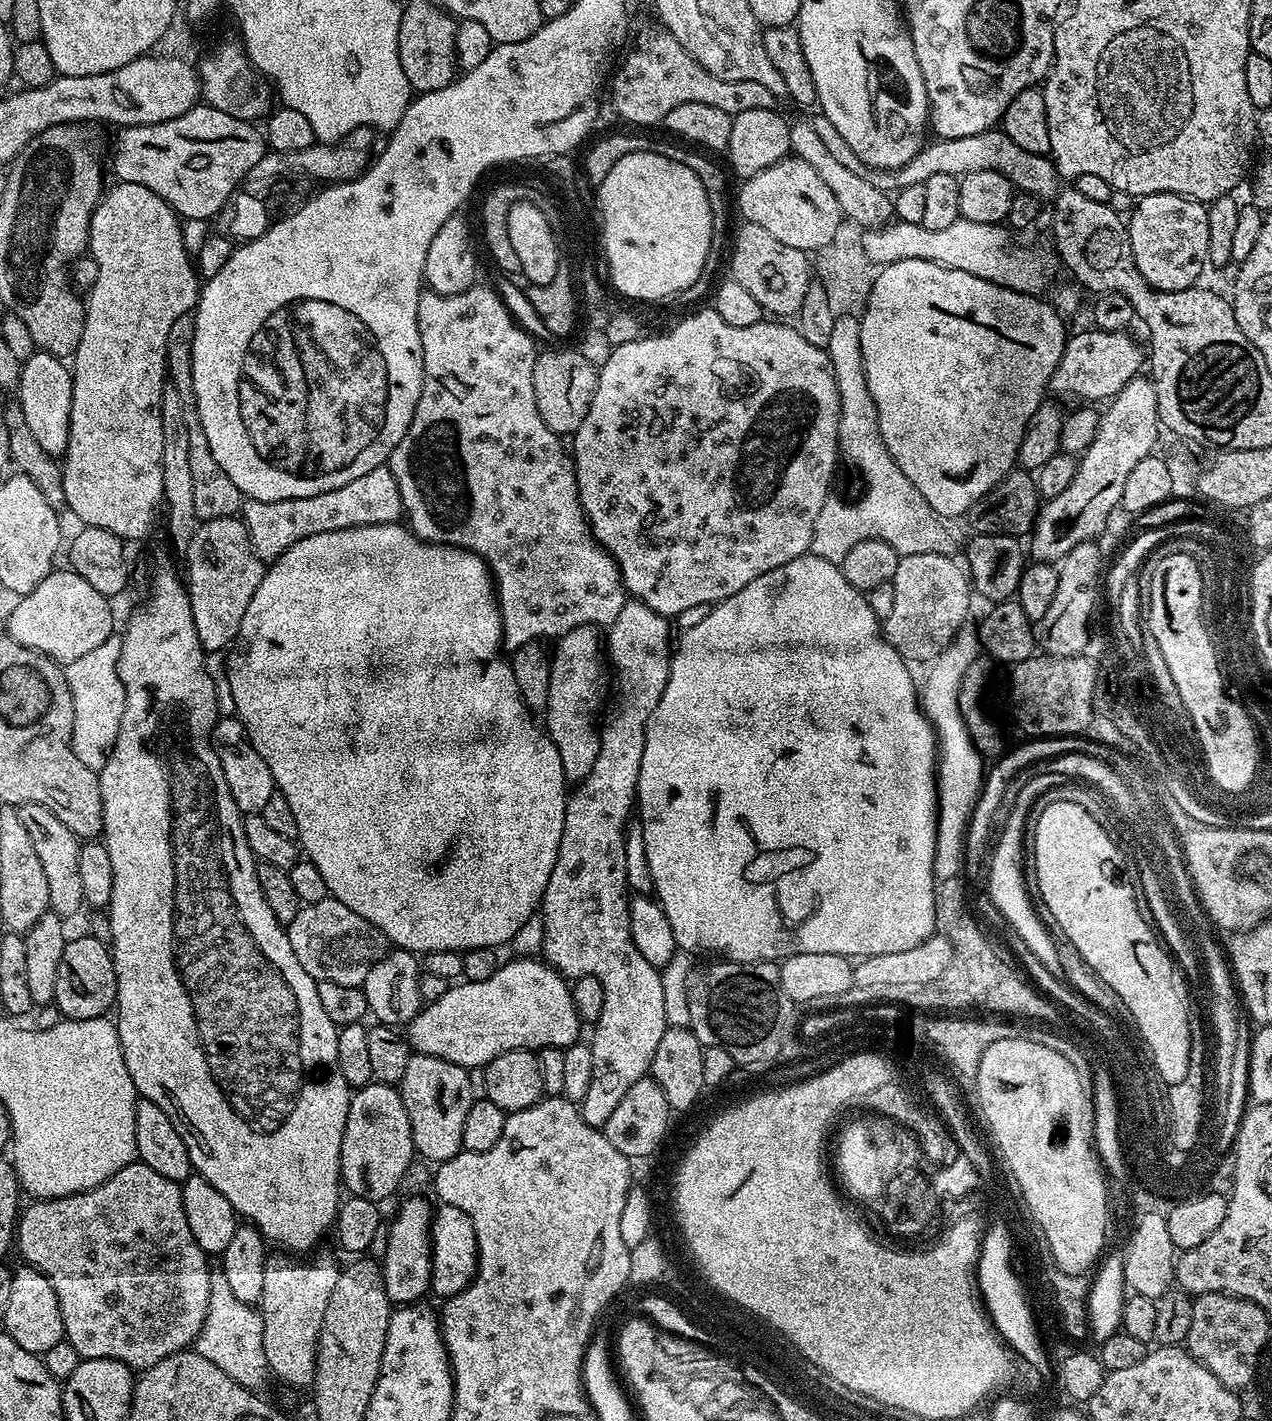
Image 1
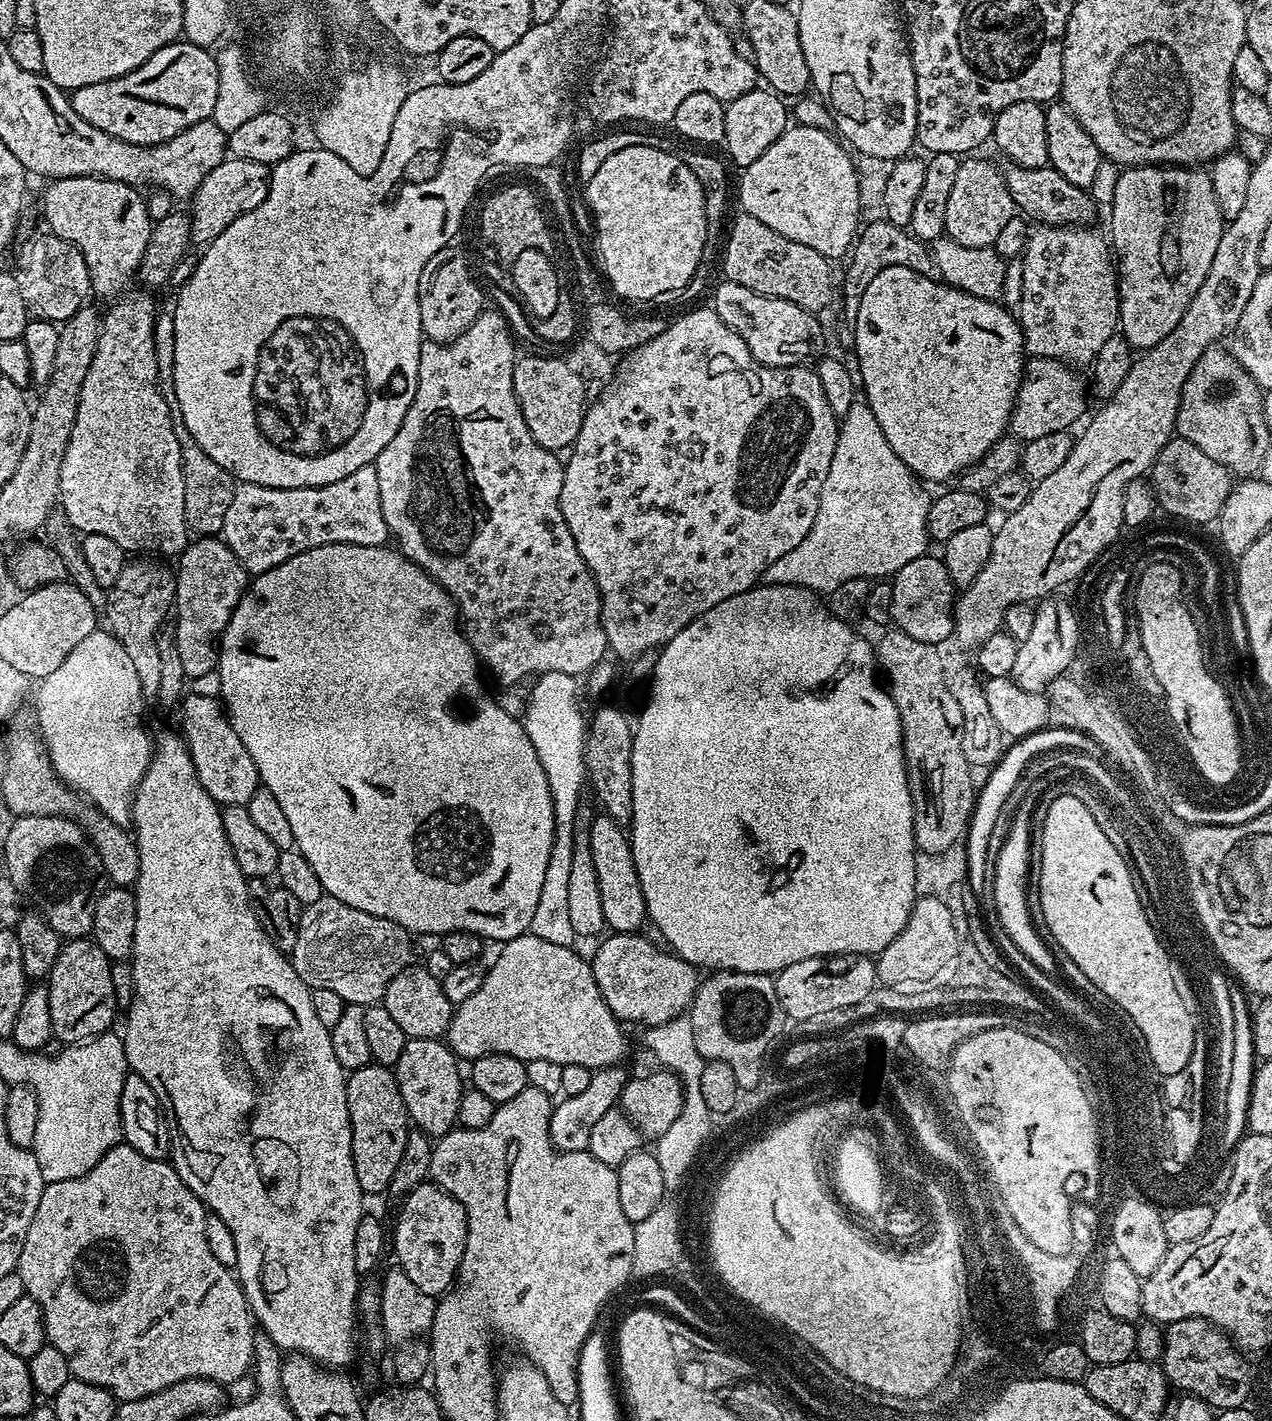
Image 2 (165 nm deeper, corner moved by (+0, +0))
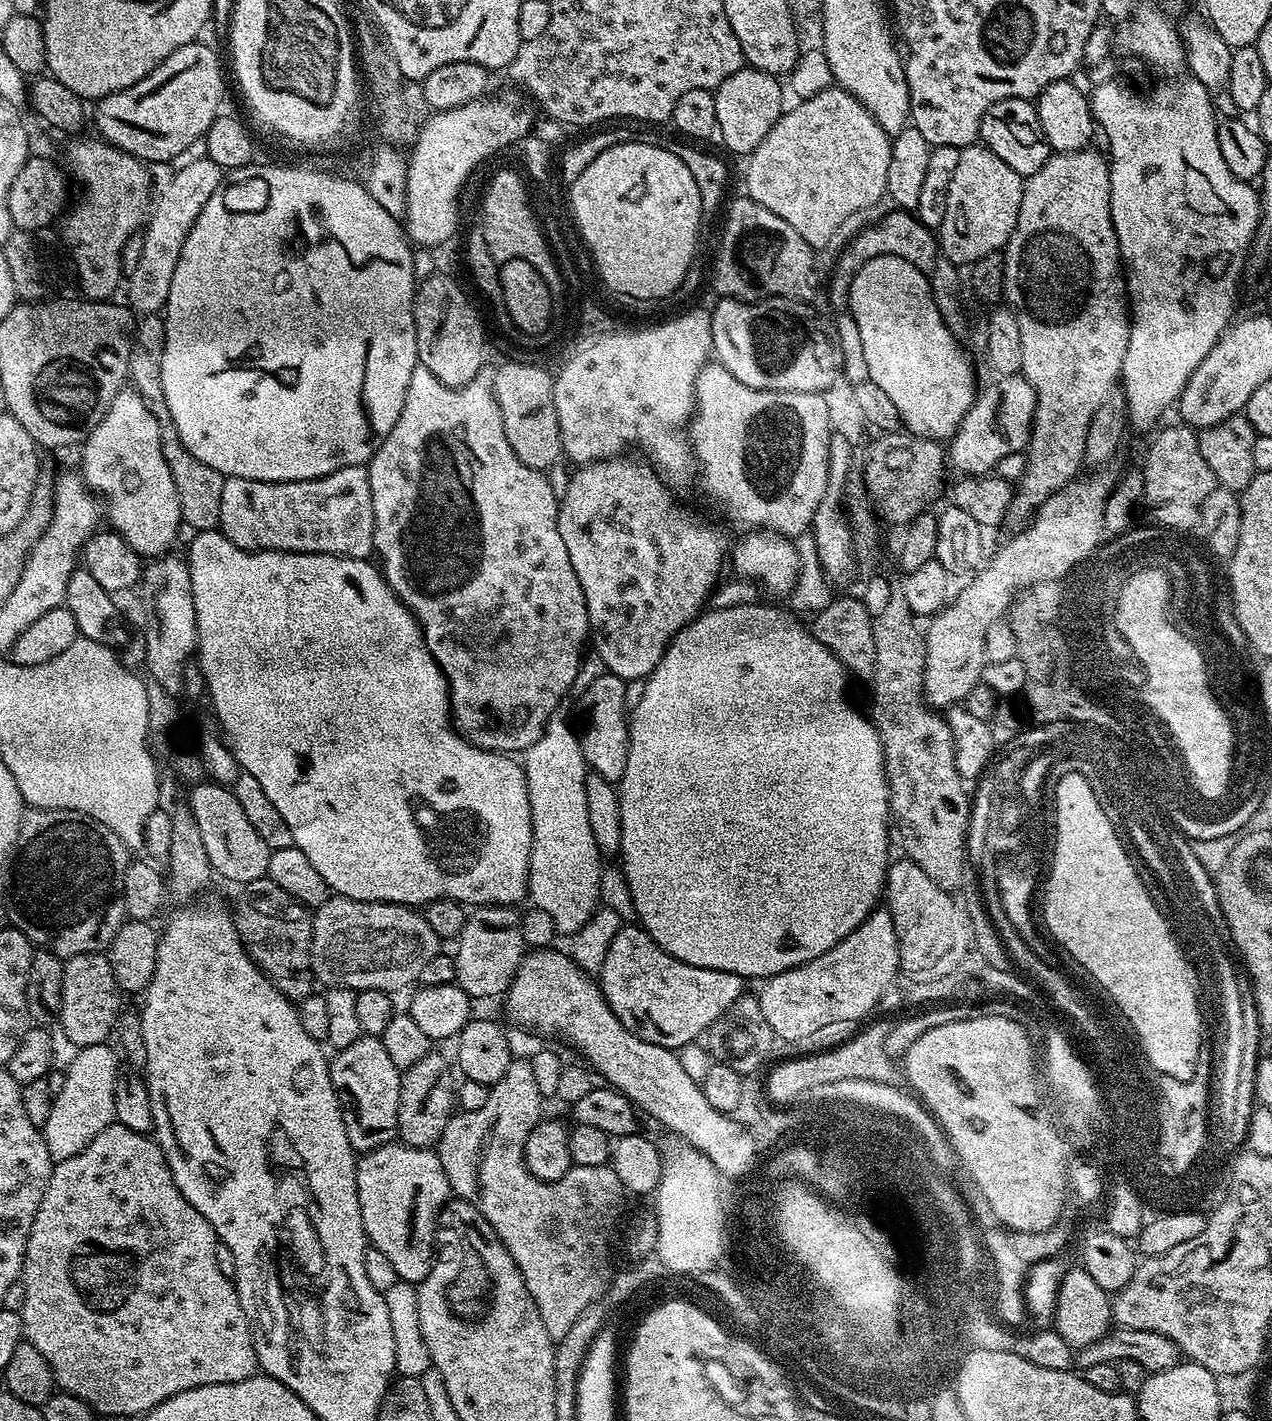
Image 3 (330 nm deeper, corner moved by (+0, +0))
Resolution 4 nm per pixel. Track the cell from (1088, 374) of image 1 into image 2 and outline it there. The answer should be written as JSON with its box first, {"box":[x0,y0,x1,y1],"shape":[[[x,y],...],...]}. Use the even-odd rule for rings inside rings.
{"box":[1010,356,1090,442],"shape":[[[1037,356],[1027,361],[1024,377],[1012,407],[1010,432],[1015,439],[1027,442],[1034,438],[1042,438],[1042,434],[1068,432],[1071,424],[1079,425],[1085,419],[1084,411],[1088,408],[1090,388],[1085,377],[1083,380],[1076,372],[1079,371],[1063,360]]]}

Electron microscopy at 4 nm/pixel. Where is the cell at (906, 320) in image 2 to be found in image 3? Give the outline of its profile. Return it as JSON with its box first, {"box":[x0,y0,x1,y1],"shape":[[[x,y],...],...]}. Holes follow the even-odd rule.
{"box":[848,257,977,442],"shape":[[[900,257],[870,258],[853,278],[848,308],[862,336],[868,379],[877,383],[897,406],[901,425],[912,435],[929,440],[944,442],[951,438],[977,398],[976,372],[972,369],[971,358],[960,346],[958,336],[947,328],[932,301],[929,277]]]}

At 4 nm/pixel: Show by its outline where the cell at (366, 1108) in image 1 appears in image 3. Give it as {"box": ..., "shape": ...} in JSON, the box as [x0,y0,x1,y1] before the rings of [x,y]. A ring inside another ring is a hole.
{"box":[328,1034,402,1154],"shape":[[[361,1034],[358,1042],[339,1049],[331,1057],[328,1069],[338,1094],[342,1118],[346,1122],[346,1138],[350,1138],[353,1150],[363,1154],[393,1143],[398,1136],[398,1098],[402,1072],[394,1066],[394,1062],[390,1062],[390,1054],[386,1054],[386,1046],[382,1046],[380,1037]]]}

